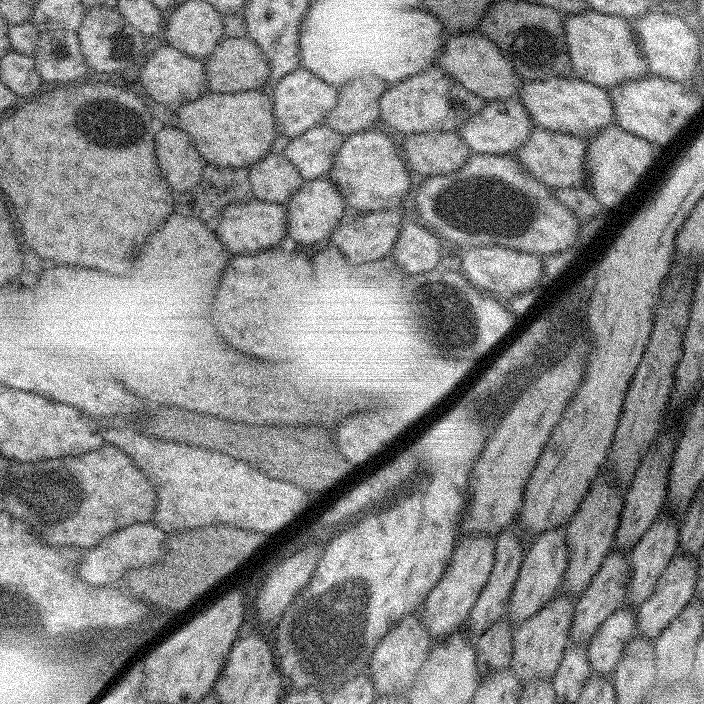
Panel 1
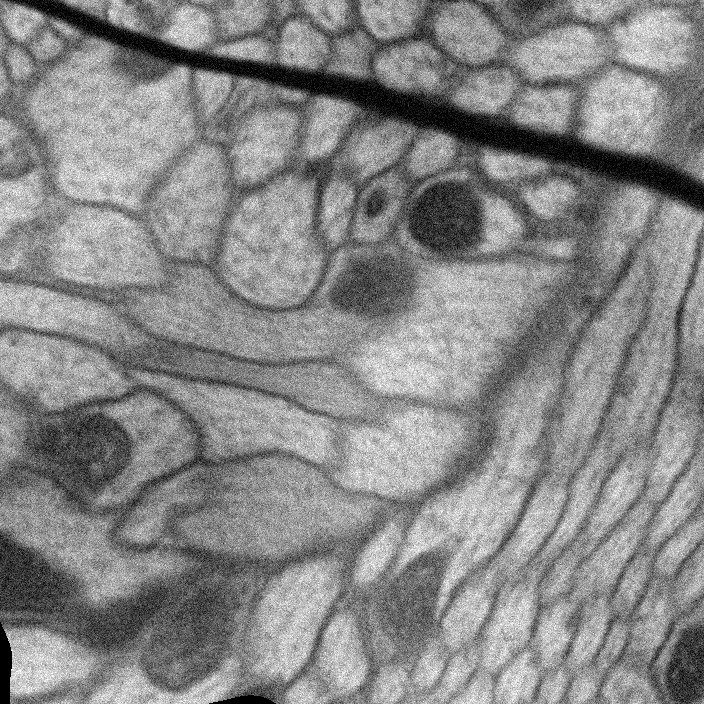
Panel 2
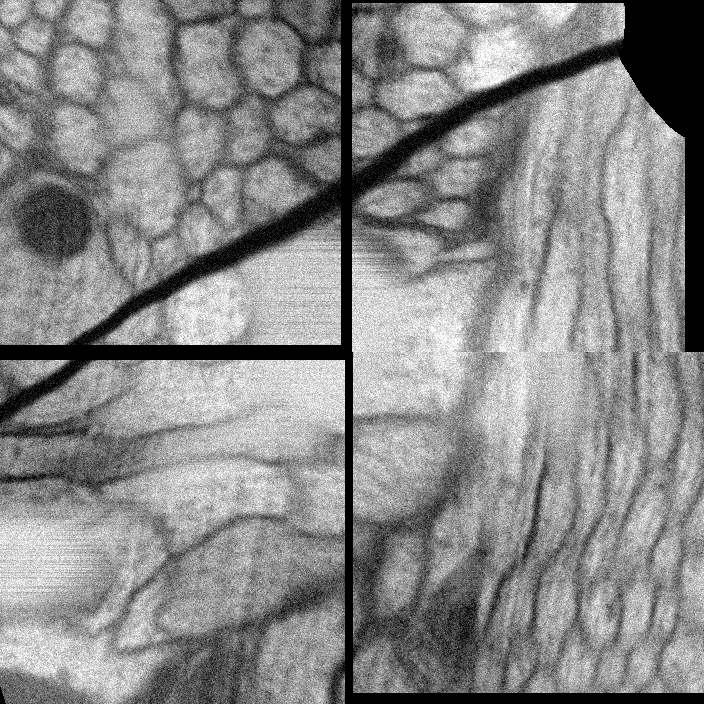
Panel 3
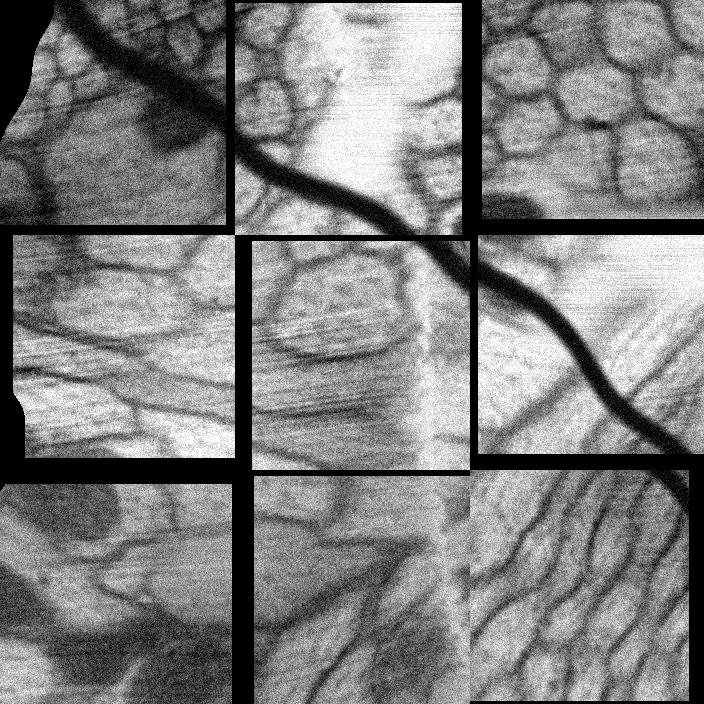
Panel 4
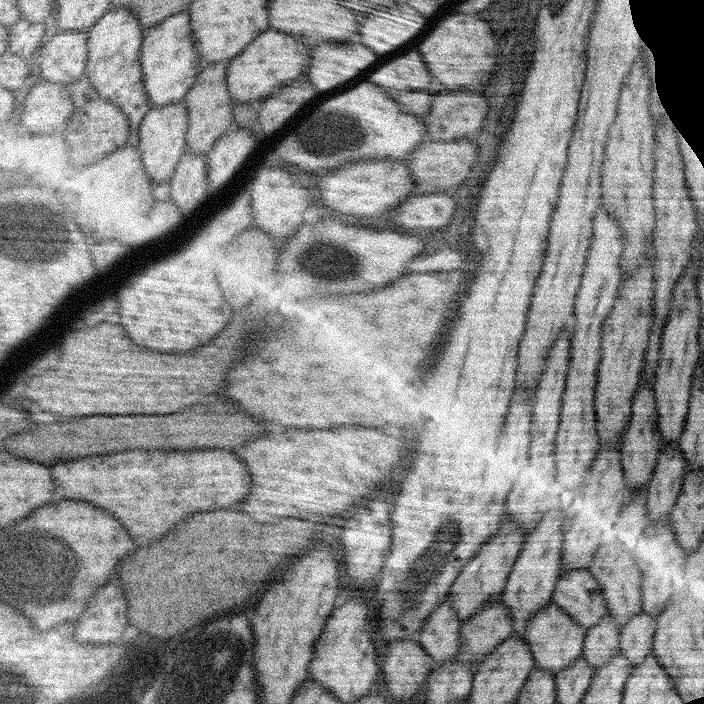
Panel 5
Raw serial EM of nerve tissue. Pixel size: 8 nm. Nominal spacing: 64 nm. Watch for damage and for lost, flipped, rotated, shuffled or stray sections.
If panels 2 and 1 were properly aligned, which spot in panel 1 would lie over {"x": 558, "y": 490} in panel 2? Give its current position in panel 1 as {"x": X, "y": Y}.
{"x": 488, "y": 539}

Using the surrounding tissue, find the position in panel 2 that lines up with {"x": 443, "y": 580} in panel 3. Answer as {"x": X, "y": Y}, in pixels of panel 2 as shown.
{"x": 418, "y": 555}

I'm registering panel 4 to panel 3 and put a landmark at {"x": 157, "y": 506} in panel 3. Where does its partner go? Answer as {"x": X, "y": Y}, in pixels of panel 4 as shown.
{"x": 187, "y": 450}

